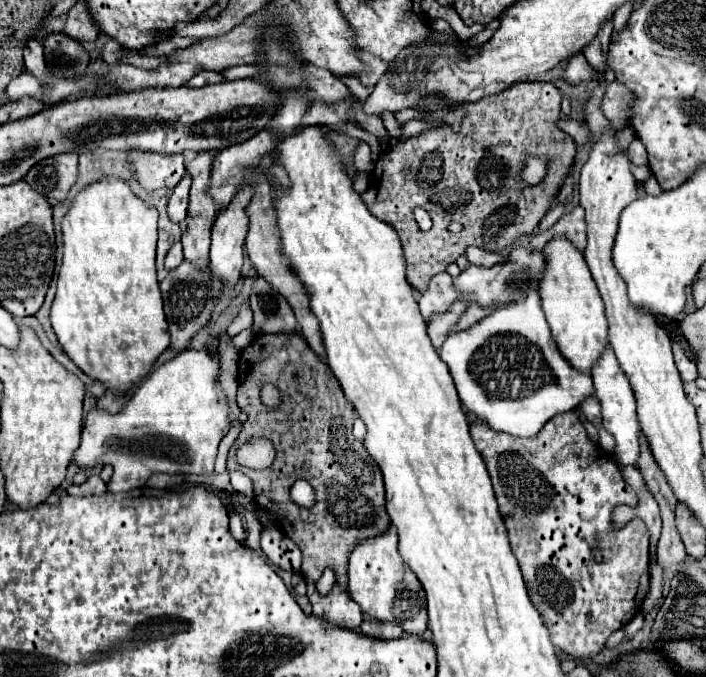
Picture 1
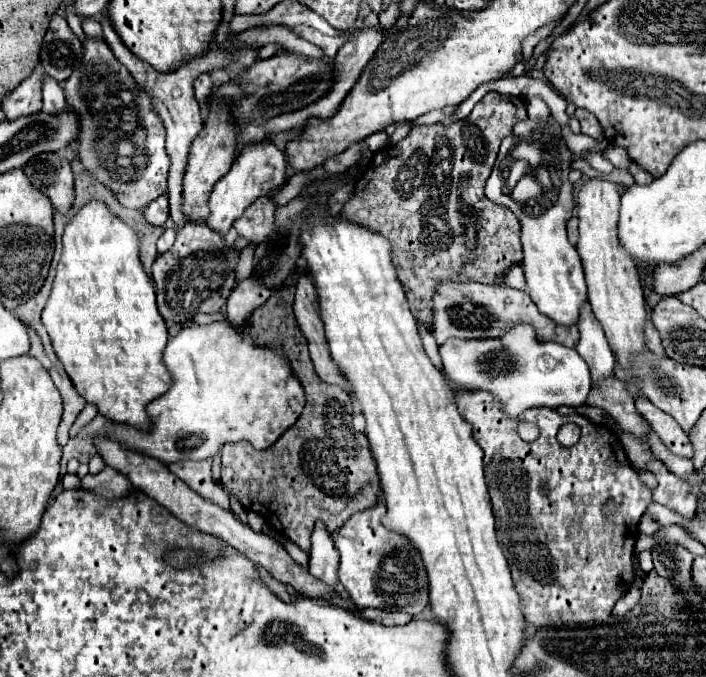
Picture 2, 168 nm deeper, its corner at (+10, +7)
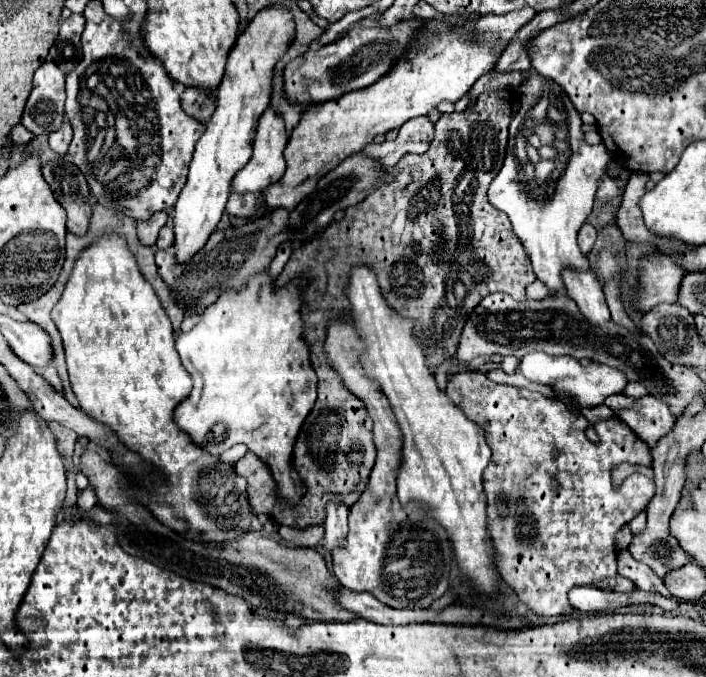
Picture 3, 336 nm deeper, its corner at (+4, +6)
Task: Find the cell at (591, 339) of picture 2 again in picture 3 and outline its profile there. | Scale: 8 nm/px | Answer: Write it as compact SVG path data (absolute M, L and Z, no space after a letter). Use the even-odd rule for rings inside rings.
M591 269L587 273L565 273L563 281L567 281L567 295L577 303L579 311L591 325L603 327L609 323L611 317L605 295L595 277L591 277Z

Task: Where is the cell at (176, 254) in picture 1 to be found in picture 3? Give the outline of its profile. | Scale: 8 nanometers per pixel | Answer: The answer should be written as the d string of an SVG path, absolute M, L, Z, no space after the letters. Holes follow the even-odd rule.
M163 227L161 231L159 231L159 237L157 237L157 249L165 249L165 247L171 247L173 245L173 241L175 241L175 233L173 233L173 229L171 227Z

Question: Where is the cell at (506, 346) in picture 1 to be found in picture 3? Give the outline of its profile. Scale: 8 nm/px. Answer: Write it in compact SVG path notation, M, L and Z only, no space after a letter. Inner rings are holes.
M535 351L529 353L525 357L525 367L523 367L523 375L533 381L533 383L541 383L551 387L557 393L565 393L571 397L573 403L581 405L581 407L595 407L601 405L605 401L605 397L613 395L613 393L621 393L627 385L627 379L623 377L623 373L619 369L595 363L595 365L581 365L579 359L569 357L569 355L547 355L543 351Z

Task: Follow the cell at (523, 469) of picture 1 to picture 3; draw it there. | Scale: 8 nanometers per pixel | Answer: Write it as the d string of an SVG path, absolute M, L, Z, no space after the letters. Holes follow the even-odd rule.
M463 369L455 373L447 383L447 395L471 421L483 427L485 439L493 451L483 483L487 503L491 505L489 533L495 545L501 577L533 613L541 617L571 615L575 609L567 595L575 585L597 587L599 581L617 577L619 549L615 545L615 535L637 517L655 495L655 481L641 471L643 467L651 467L649 447L621 419L593 423L593 429L599 435L599 441L593 443L585 437L589 421L583 415L573 415L561 401L549 399L541 393L513 385L499 385L481 371ZM553 447L559 447L561 451L557 459L551 455ZM621 463L635 465L635 471L615 487L613 467ZM553 477L559 481L559 491L551 491ZM499 499L505 499L507 515L499 515Z

